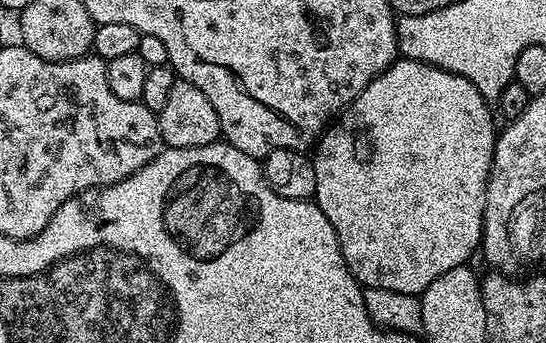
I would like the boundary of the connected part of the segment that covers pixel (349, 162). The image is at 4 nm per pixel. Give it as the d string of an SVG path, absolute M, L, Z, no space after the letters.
M399 58L396 59L394 64L390 64L380 76L375 76L373 78L373 82L369 82L369 86L365 86L365 90L361 90L361 94L356 98L356 100L354 100L352 104L347 105L338 119L336 119L334 123L324 131L323 135L319 137L317 147L313 152L313 163L315 166L315 173L317 174L317 186L315 187L313 203L315 203L321 210L321 214L325 214L325 218L329 218L329 222L333 226L333 230L339 239L341 254L345 258L347 269L355 275L355 281L358 282L360 286L363 288L380 288L381 290L397 290L397 294L401 294L402 296L419 296L435 278L440 277L441 274L447 270L452 270L453 267L461 266L463 264L466 265L468 261L471 260L469 258L474 254L474 252L476 255L477 249L480 247L483 238L485 190L487 189L487 179L491 173L491 159L495 153L495 137L497 135L497 127L495 128L494 122L491 121L491 112L487 108L490 108L489 102L479 93L477 86L473 86L473 82L469 82L469 78L465 78L461 74L453 74L449 70L441 70L432 64Z

